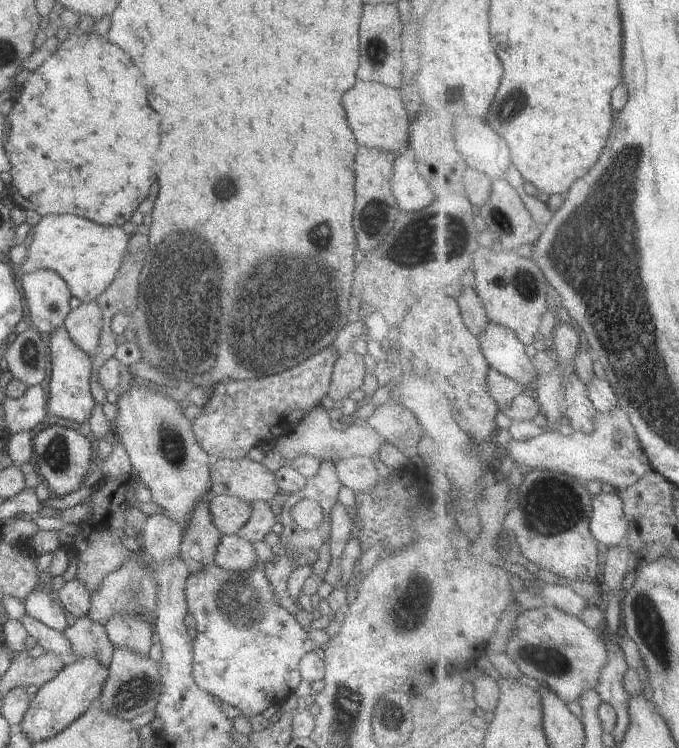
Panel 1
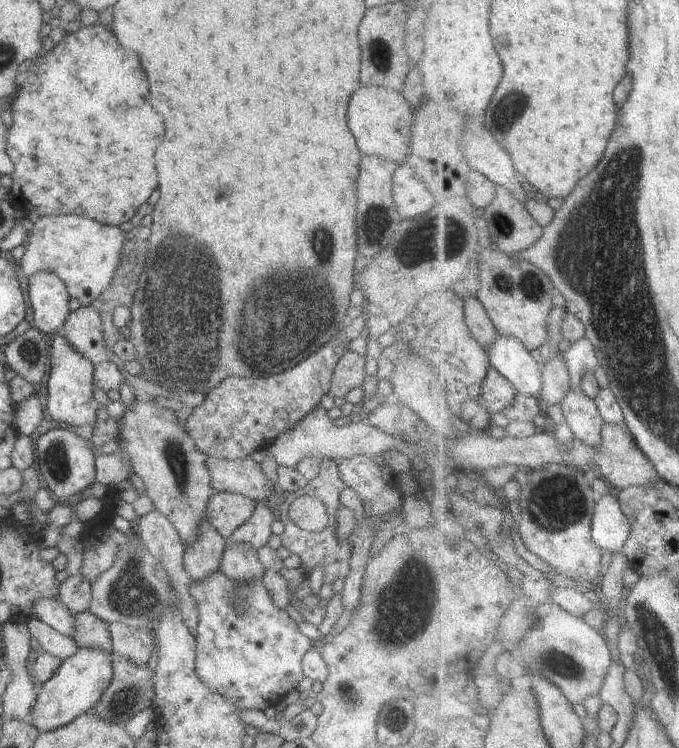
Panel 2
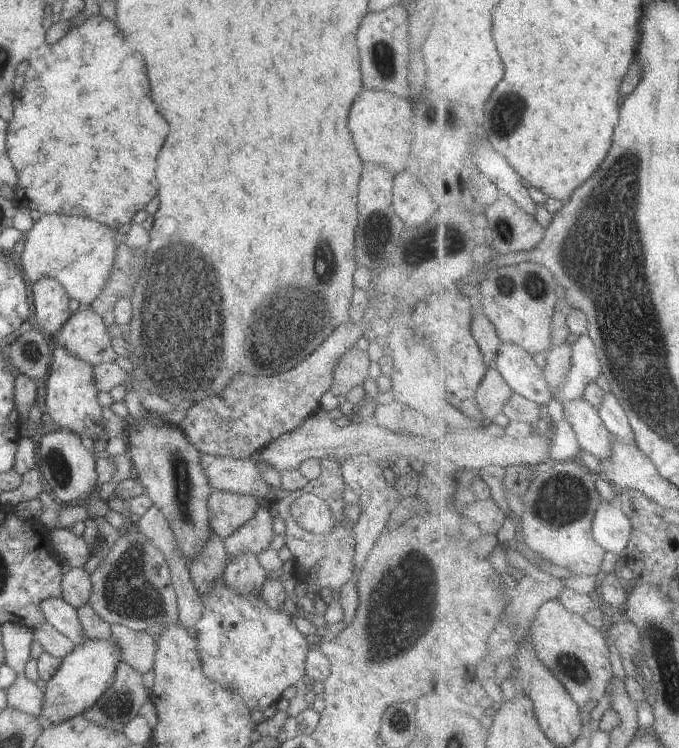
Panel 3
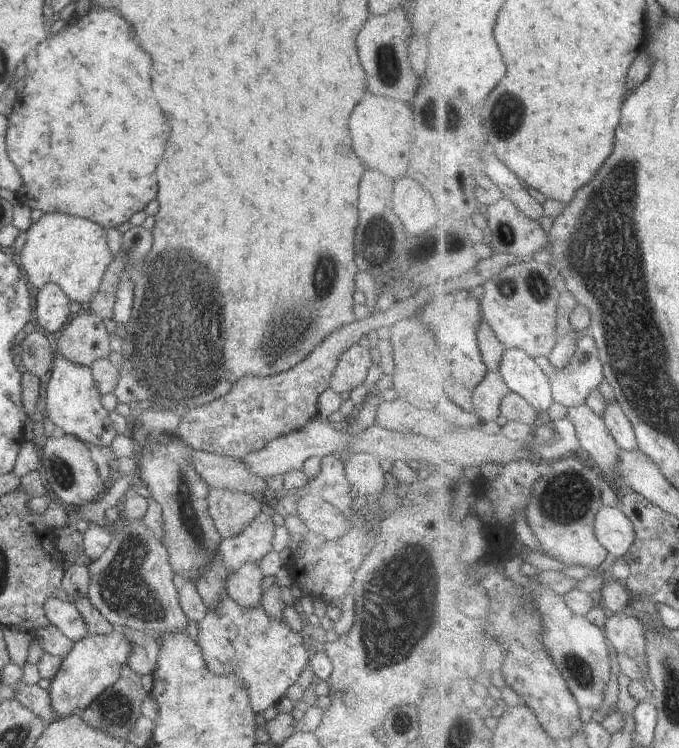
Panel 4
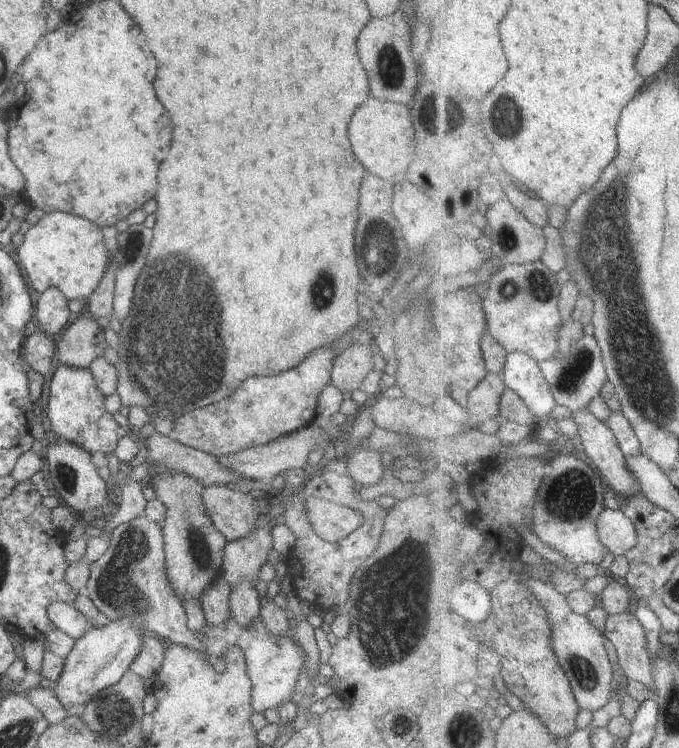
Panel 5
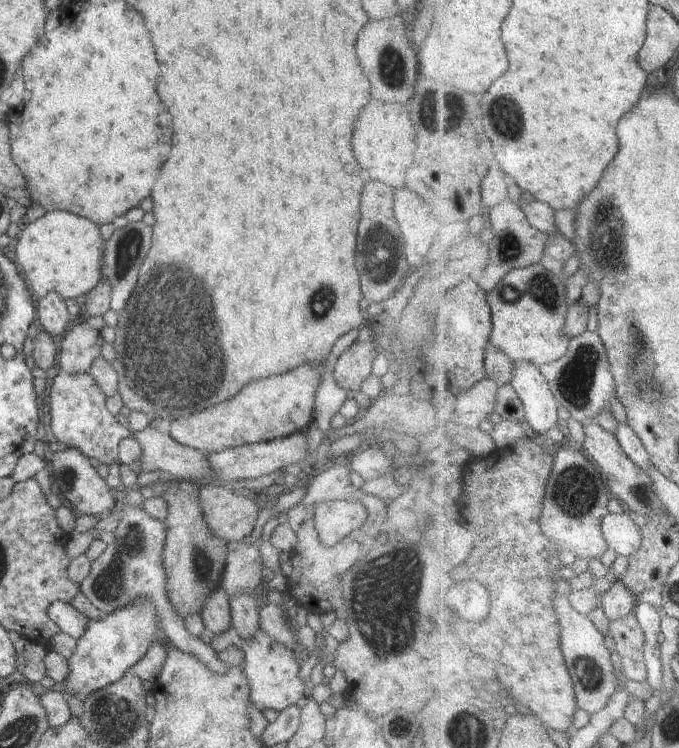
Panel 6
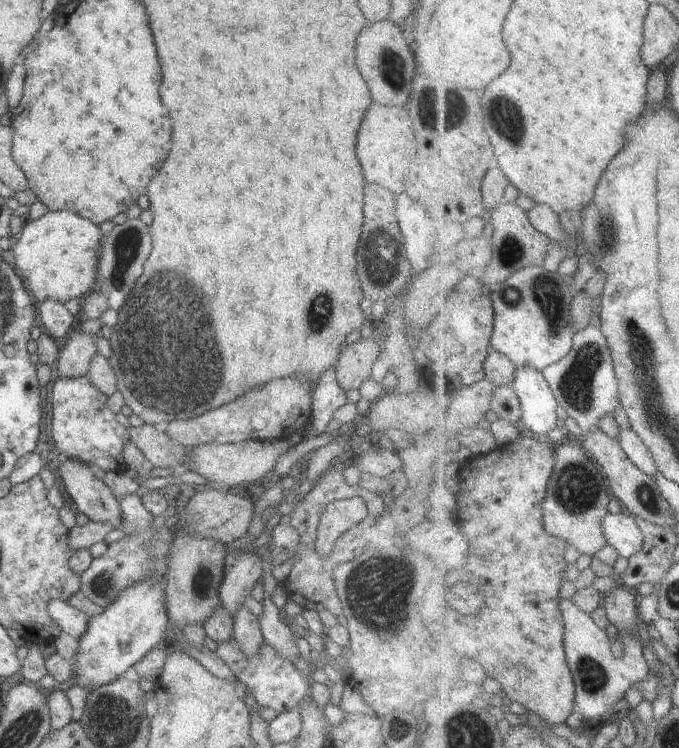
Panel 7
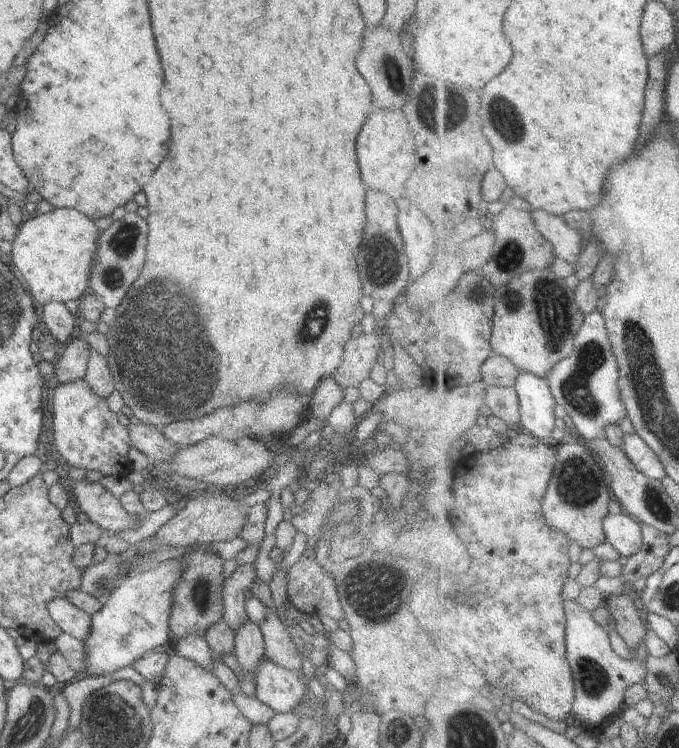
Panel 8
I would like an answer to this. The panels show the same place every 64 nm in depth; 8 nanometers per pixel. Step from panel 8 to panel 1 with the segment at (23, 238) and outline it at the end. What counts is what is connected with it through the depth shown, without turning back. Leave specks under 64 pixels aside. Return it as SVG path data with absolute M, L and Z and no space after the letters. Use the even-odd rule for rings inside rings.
M43 216L33 227L34 238L28 248L28 256L21 271L29 273L38 269L53 270L68 285L71 296L76 296L82 303L89 303L98 298L115 281L121 268L121 262L129 248L129 234L122 227L102 226L95 222L78 218L78 216Z

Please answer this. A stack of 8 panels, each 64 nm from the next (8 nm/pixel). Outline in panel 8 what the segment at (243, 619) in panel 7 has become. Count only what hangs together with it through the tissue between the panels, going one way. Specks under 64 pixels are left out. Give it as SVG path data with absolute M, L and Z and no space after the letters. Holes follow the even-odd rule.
M246 619L240 627L235 630L235 647L233 652L245 676L239 680L240 688L244 694L254 697L255 684L251 674L259 665L259 660L265 654L265 642L258 624Z

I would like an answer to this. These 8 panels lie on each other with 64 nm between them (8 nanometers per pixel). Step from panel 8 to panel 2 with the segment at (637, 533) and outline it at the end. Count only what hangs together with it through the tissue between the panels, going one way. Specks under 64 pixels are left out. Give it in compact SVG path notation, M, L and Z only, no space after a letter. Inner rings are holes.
M611 493L599 496L593 520L594 540L613 554L624 550L631 532L632 525L619 496Z

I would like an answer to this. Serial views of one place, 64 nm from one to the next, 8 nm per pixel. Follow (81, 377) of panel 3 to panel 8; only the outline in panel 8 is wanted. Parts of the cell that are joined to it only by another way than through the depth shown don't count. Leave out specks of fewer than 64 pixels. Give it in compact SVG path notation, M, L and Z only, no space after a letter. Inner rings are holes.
M82 379L57 383L52 396L52 426L54 452L71 467L98 470L103 476L127 477L133 470L128 460L131 438L129 430L118 421L107 405L107 399L98 396Z

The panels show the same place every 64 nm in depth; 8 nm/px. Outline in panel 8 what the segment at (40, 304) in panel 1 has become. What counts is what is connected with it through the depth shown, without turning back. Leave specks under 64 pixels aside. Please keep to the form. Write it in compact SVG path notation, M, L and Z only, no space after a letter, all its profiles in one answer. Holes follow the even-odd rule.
M50 301L43 306L40 321L44 330L62 347L77 334L78 322L75 321L75 317L64 303Z

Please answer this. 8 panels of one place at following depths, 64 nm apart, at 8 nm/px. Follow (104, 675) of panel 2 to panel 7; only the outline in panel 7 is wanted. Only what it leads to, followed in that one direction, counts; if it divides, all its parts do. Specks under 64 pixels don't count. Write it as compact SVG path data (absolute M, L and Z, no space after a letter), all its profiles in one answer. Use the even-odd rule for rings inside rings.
M164 572L153 580L135 583L107 606L102 614L89 617L86 632L78 640L75 654L77 668L73 674L76 684L85 689L95 689L125 676L143 656L152 649L166 647L169 622L165 604Z

